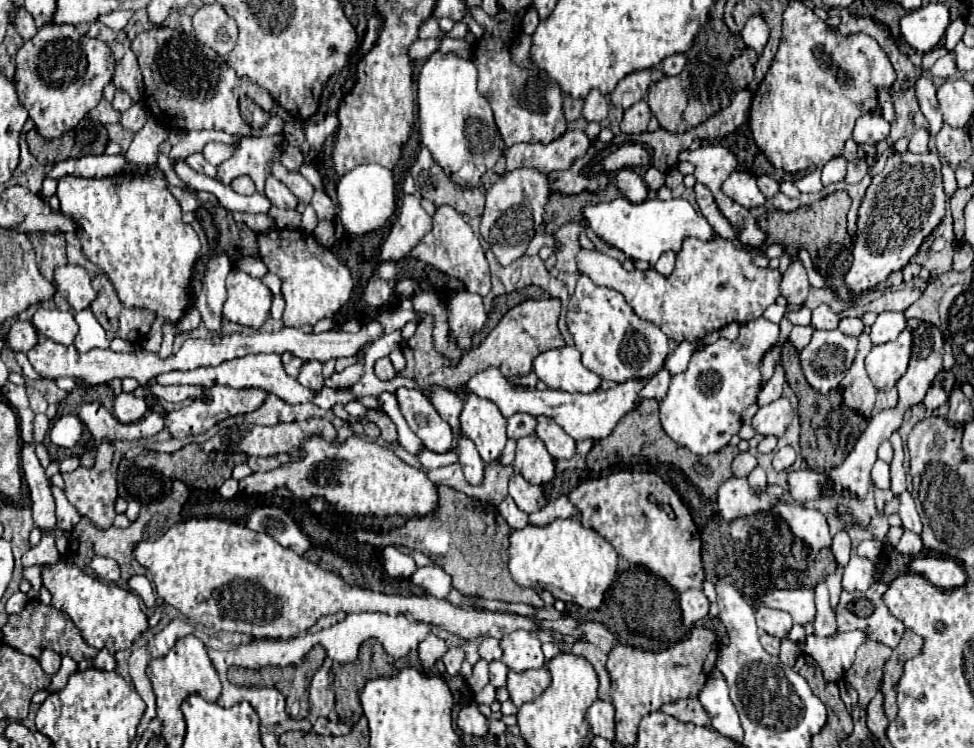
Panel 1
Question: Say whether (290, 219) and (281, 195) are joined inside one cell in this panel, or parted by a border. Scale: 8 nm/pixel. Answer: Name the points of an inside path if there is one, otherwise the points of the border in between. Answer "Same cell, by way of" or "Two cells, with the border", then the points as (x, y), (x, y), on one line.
Two cells, with the border (273, 206), (279, 207), (280, 209), (297, 210)

